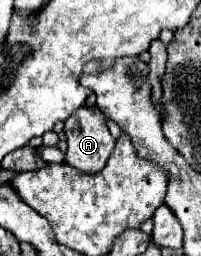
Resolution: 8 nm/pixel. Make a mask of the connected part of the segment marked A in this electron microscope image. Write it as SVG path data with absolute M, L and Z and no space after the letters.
M80 106L64 122L64 132L68 140L66 164L86 174L100 172L106 166L116 140L108 132L106 118L100 110Z

